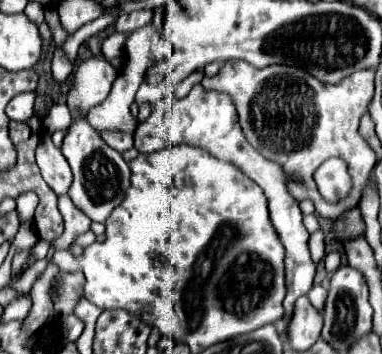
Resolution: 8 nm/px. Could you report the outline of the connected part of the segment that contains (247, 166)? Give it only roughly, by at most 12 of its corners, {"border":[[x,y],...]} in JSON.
{"border":[[195,84],[155,104],[141,154],[199,146],[265,190],[285,248],[283,320],[315,264],[289,176],[243,138],[233,100]]}

